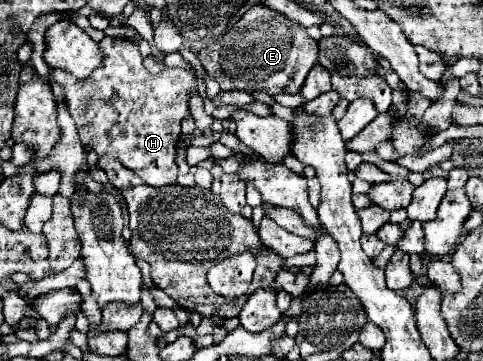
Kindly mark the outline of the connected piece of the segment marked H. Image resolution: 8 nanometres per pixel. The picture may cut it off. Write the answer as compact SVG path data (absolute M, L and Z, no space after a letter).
M105 36L99 46L109 50L89 80L75 80L75 76L55 68L49 72L65 90L65 102L77 124L83 148L95 152L97 158L117 158L145 184L177 184L179 166L175 162L175 146L181 136L181 120L189 114L189 98L197 92L195 74L187 68L165 68L159 74L151 74L143 66L137 44L123 38Z

